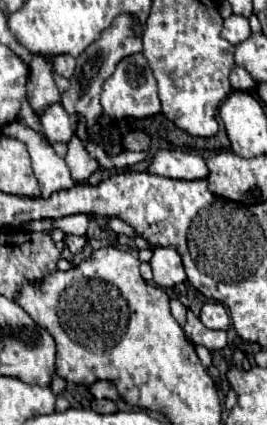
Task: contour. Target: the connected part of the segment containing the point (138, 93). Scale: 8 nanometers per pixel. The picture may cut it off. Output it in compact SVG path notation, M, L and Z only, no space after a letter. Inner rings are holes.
M135 53L119 61L115 73L103 83L103 93L101 93L101 105L103 111L111 119L123 119L123 117L151 117L161 111L161 103L157 97L157 81L143 57L143 53Z

